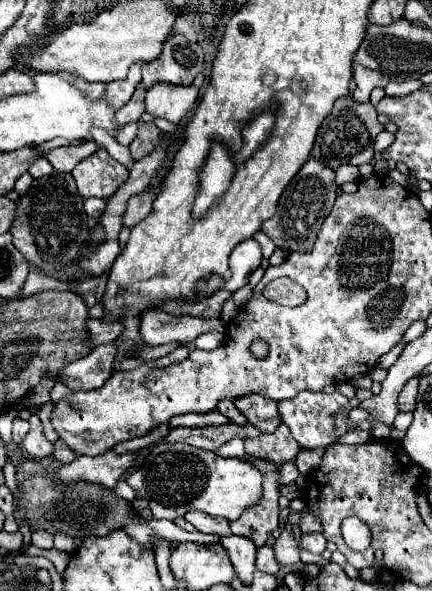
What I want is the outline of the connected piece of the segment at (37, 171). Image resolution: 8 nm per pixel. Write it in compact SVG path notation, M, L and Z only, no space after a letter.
M47 158L37 160L37 162L35 162L35 164L31 164L31 168L29 168L29 174L31 174L33 178L49 176L49 172L53 172L53 166L47 162Z

